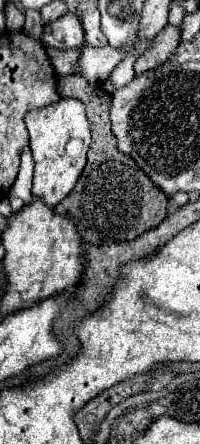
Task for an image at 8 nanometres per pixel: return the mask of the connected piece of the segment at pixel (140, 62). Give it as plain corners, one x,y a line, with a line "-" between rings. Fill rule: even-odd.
167,25
161,33
157,33
157,41
149,49
149,53
141,55
135,63
135,75
143,75
149,69
159,67
161,63
169,61
169,57
175,53
179,41
181,41
181,27

